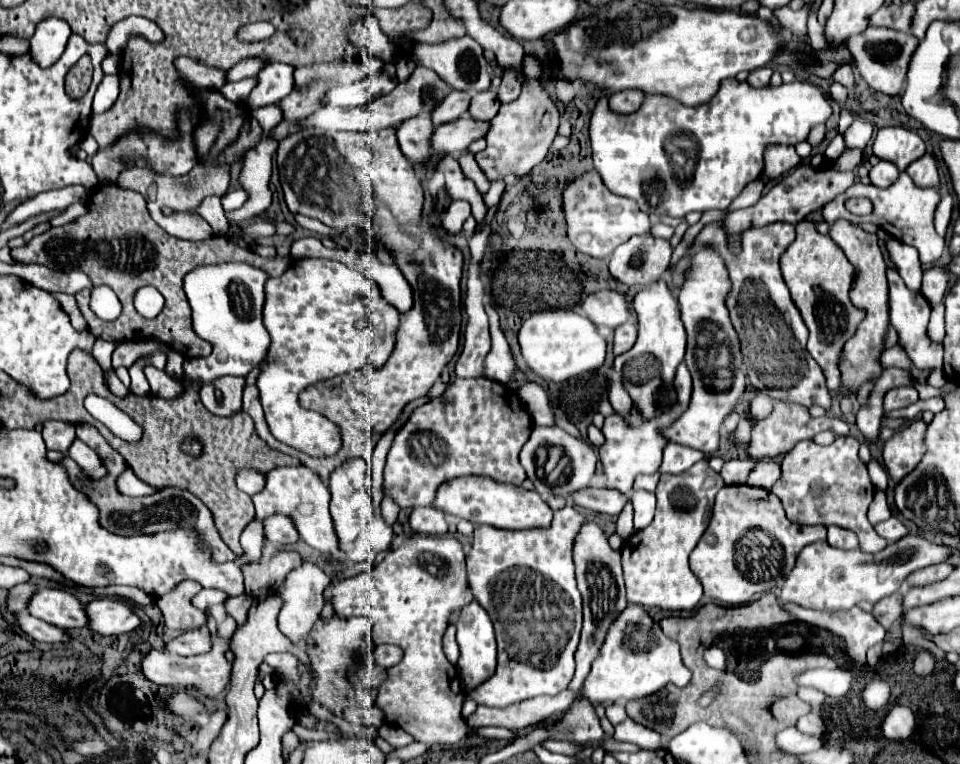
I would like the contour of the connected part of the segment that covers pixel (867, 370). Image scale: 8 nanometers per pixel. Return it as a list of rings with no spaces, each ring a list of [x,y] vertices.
[[[834,221],[830,225],[832,241],[842,247],[848,261],[856,267],[856,281],[852,283],[850,299],[856,307],[866,311],[864,321],[860,323],[856,335],[846,343],[844,347],[844,361],[840,365],[842,371],[842,389],[856,393],[858,387],[868,381],[876,379],[882,373],[882,365],[878,361],[880,353],[884,351],[884,333],[888,329],[888,283],[886,283],[886,261],[882,255],[882,249],[878,245],[878,237],[872,233],[866,233],[858,225],[850,221]]]

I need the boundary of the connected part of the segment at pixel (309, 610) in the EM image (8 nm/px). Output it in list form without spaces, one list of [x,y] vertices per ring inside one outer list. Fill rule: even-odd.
[[[306,559],[302,561],[300,567],[290,571],[288,577],[284,579],[284,583],[280,585],[278,595],[282,597],[282,609],[278,615],[278,627],[294,645],[298,645],[304,639],[304,635],[310,631],[310,627],[318,619],[318,615],[322,613],[324,589],[328,585],[330,585],[330,577],[318,565],[314,565],[312,561],[306,561]]]

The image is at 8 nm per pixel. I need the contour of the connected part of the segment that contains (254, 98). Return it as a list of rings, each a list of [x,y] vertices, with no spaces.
[[[272,63],[266,65],[258,73],[258,85],[252,89],[248,101],[252,109],[266,107],[272,103],[278,103],[294,89],[294,67],[288,63]]]

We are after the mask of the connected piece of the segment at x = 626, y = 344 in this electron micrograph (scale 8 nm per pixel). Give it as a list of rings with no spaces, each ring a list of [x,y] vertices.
[[[632,318],[631,322],[616,327],[616,335],[614,335],[614,355],[620,355],[620,353],[628,351],[636,343],[636,318]]]

